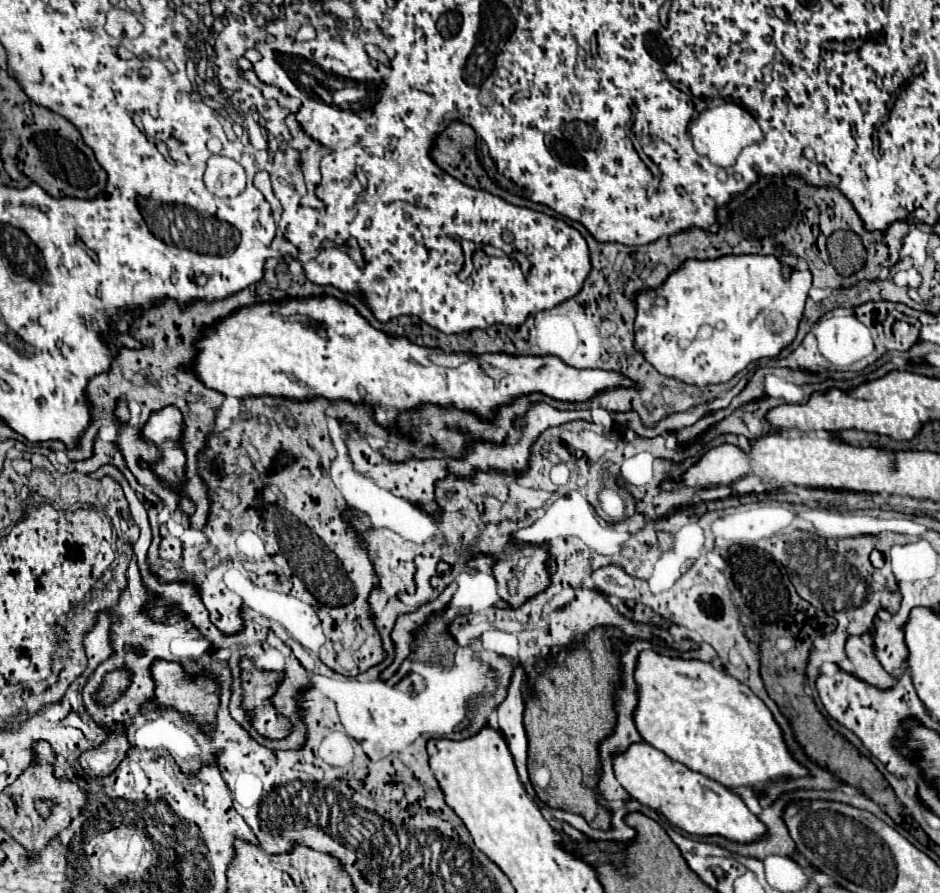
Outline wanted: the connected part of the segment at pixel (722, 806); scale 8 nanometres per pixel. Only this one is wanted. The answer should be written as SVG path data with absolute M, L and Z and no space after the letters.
M647 742L633 744L615 758L615 776L619 784L641 804L663 814L671 824L695 836L723 836L727 840L749 844L767 834L767 826L749 812L745 802L723 784L693 772L681 762L671 760Z

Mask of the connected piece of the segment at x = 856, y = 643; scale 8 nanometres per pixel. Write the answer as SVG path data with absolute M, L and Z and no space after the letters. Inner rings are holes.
M853 636L847 640L847 658L855 666L857 676L875 688L891 688L893 678L883 670L879 660L875 660L875 644L871 644L871 636L867 640Z

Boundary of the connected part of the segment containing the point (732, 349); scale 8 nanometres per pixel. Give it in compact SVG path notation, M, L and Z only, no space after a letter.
M723 256L717 260L687 260L685 266L671 274L659 290L641 292L635 298L635 348L643 352L647 362L651 362L661 374L681 382L697 386L727 382L751 362L779 356L781 350L795 340L809 288L809 270L797 270L791 280L785 280L781 274L781 262L775 256Z

